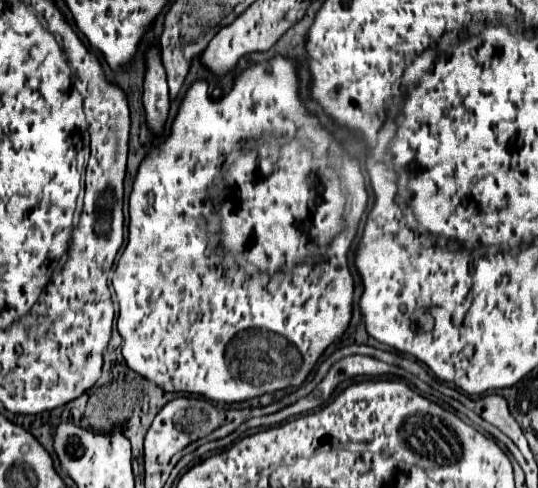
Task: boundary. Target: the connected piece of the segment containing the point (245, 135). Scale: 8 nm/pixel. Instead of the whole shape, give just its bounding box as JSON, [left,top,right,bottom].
[111,57,367,403]

